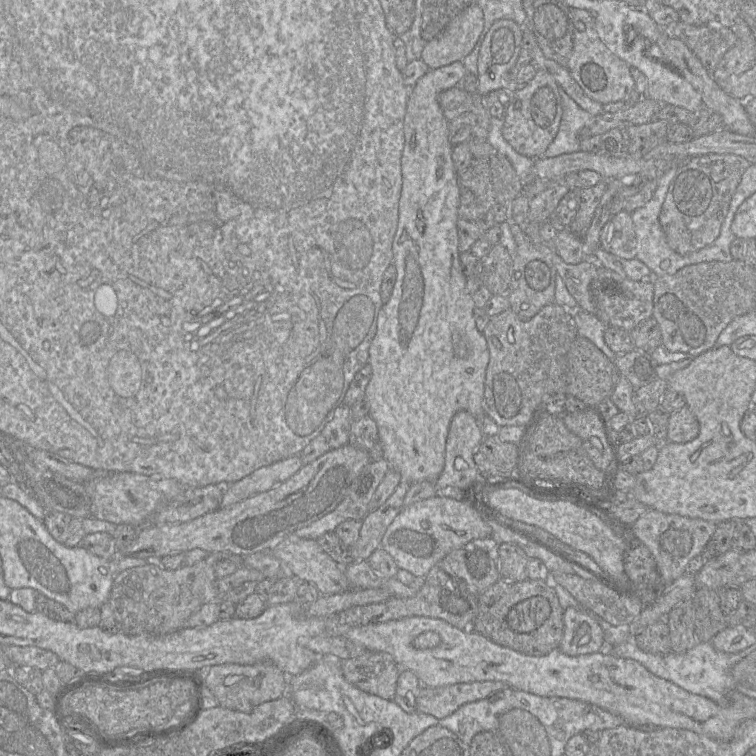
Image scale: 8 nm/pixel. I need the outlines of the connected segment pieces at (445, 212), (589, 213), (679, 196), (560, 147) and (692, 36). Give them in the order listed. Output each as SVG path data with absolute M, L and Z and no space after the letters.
M456 61L440 68L428 70L410 88L403 123L404 148L401 156L402 187L398 206L398 226L392 243L393 265L396 267L397 278L389 301L379 311L377 331L369 347L368 363L372 367L372 376L366 386L364 399L369 405L369 415L376 422L378 428L378 435L383 447L383 458L387 460L390 468L397 470L401 478L410 483L423 480L434 481L440 475L445 464L445 448L450 422L458 411L463 410L472 414L476 418L480 430L482 429L482 421L486 415L483 409L483 400L486 369L490 355L486 338L476 327L473 317L475 305L472 295L467 291L467 278L461 270L457 230L460 188L458 185L458 174L452 160L453 146L449 141L449 121L444 117L438 101L441 92L461 86L461 81L466 74L467 71L462 61Z
M603 179L598 184L580 189L579 207L568 226L568 230L579 238L583 238L594 218L597 207L608 189L609 180Z
M707 154L681 161L677 165L677 173L670 184L660 213L660 223L667 243L674 251L682 255L698 251L719 237L733 194L750 165L751 162L747 159L735 154Z
M560 86L559 92L562 101L562 119L557 135L542 155L544 158L580 151L580 132L593 117Z
M679 21L665 29L682 40L710 71L736 43L734 30L721 25L690 25Z

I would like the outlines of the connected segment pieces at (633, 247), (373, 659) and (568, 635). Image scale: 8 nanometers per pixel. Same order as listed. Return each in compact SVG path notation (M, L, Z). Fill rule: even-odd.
M622 210L602 228L599 247L624 259L637 254L637 237L631 213Z
M369 651L342 660L344 678L358 689L385 700L393 700L401 668L385 652Z
M564 610L564 635L559 649L566 655L579 656L602 651L604 635L599 623L585 610Z

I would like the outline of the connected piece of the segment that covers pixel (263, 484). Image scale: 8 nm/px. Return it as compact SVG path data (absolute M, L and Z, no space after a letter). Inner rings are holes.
M294 455L263 466L244 478L229 483L219 508L226 508L280 485L299 471L303 465L300 455Z

